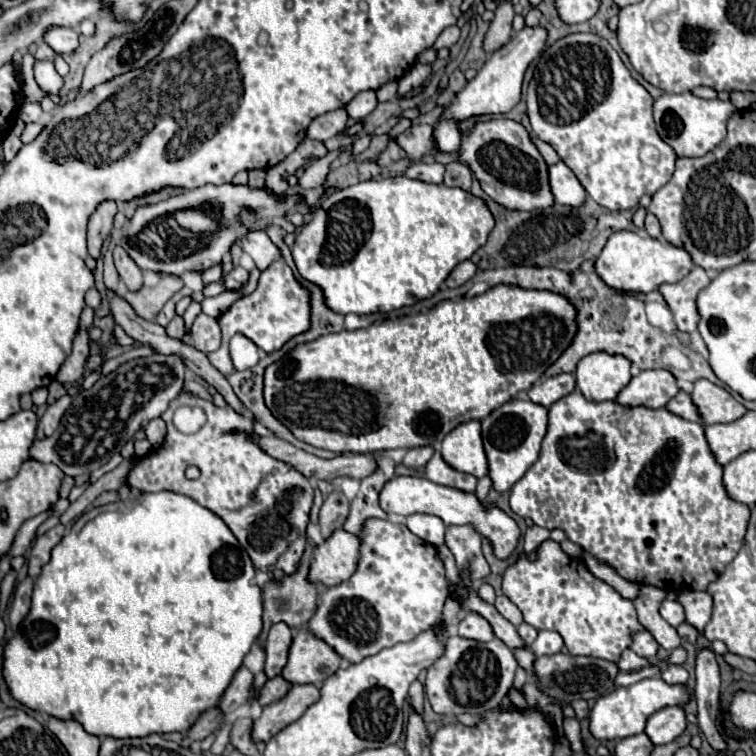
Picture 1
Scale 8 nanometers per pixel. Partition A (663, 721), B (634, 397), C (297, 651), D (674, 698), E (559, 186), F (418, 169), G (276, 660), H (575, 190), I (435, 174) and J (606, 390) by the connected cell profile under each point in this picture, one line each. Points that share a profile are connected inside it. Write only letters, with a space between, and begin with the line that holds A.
A
B
C
D
E H
F I
G
J

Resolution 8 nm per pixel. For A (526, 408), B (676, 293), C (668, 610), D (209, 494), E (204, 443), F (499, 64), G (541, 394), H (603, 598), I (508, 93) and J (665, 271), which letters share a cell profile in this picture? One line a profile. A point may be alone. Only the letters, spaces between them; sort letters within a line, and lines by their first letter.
A
B
C
D E
F I
G
H
J

